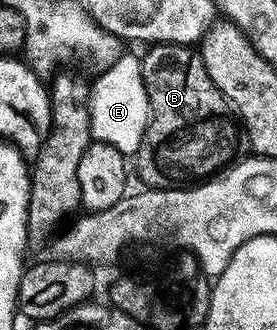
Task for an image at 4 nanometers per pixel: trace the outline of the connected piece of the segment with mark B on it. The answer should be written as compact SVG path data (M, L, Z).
M155 44L148 49L146 55L142 55L141 68L143 86L146 87L147 98L150 100L150 116L147 122L146 132L142 136L142 144L139 146L135 155L137 161L137 172L135 168L135 176L142 180L142 185L149 188L167 188L176 189L178 186L189 186L194 182L204 181L206 178L212 177L214 174L222 171L226 166L234 163L235 157L238 155L237 143L242 143L243 132L239 127L238 117L235 115L234 109L231 107L225 95L215 86L215 82L211 82L211 74L207 74L207 66L203 66L203 58L200 51L194 50L192 47L183 44Z

